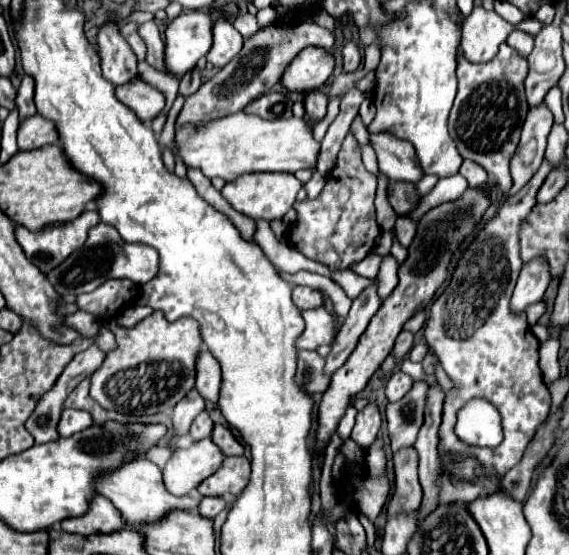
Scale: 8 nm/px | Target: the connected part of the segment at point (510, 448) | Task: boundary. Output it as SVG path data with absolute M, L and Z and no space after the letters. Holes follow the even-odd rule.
M543 161L531 181L515 197L507 199L491 219L483 221L477 237L459 257L451 283L431 305L431 315L425 325L425 339L437 353L447 375L457 385L457 389L445 397L443 423L439 429L439 453L455 451L461 457L473 455L485 469L485 477L481 477L479 483L453 483L443 469L439 479L441 503L469 501L477 495L495 491L499 487L499 479L521 461L527 443L535 435L535 429L545 423L549 413L551 395L539 369L539 341L531 337L525 315L513 315L509 311L509 299L523 267L517 239L521 219L525 219L525 215L529 215L529 211L535 207L537 193L551 169L553 165ZM471 399L489 401L501 415L505 437L493 449L471 447L455 437L457 413Z

